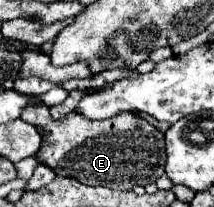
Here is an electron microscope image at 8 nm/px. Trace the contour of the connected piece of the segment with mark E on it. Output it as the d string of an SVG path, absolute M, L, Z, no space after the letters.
M31 97L31 103L25 105L21 117L25 121L29 121L31 125L43 127L47 141L37 151L37 157L41 163L53 167L53 171L57 175L73 177L73 179L79 179L81 183L87 183L87 185L103 185L103 187L111 187L111 189L133 189L135 185L155 183L165 173L165 161L167 161L165 133L135 113L123 111L123 113L117 113L117 115L103 119L103 121L93 121L93 119L83 117L81 113L71 113L65 119L55 121L49 115L49 107L45 107L43 103L35 101L35 97Z

